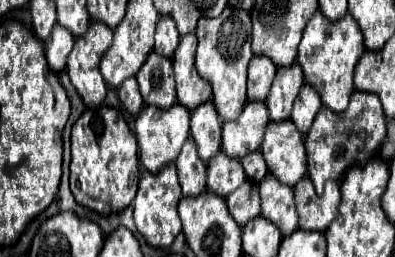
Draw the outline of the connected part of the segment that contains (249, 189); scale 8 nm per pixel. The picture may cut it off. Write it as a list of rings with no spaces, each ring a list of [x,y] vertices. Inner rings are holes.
[[[245,180],[245,184],[241,184],[237,192],[231,192],[225,200],[227,200],[231,216],[237,220],[239,226],[245,226],[251,218],[261,214],[259,188],[253,180]]]

